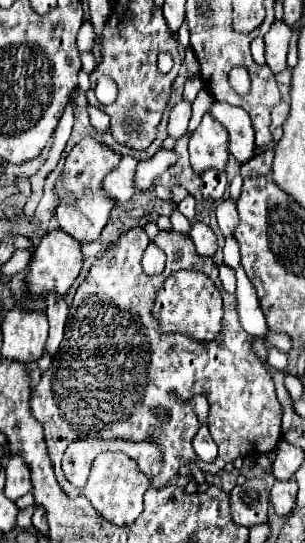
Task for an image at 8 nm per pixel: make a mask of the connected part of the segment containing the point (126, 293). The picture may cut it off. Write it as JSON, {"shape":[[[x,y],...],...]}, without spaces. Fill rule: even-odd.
{"shape":[[[132,228],[120,236],[120,242],[116,246],[110,246],[106,250],[106,254],[94,262],[86,280],[78,286],[78,290],[74,294],[62,346],[52,356],[48,370],[42,374],[40,384],[32,392],[32,414],[44,426],[48,454],[52,458],[56,480],[58,480],[60,488],[70,498],[84,494],[106,520],[126,522],[126,524],[134,522],[142,512],[142,496],[144,496],[146,488],[150,486],[146,476],[136,474],[136,462],[124,453],[106,452],[95,458],[88,484],[82,490],[74,488],[66,480],[66,476],[60,468],[62,452],[66,450],[68,442],[78,440],[78,438],[86,440],[92,436],[124,438],[124,440],[132,440],[132,442],[144,442],[144,440],[158,442],[158,446],[162,450],[162,470],[158,474],[156,486],[162,488],[170,482],[170,478],[174,478],[178,474],[178,468],[188,462],[198,464],[198,468],[202,472],[216,474],[218,470],[224,468],[226,462],[232,462],[236,458],[246,458],[250,454],[254,454],[254,458],[258,458],[260,454],[272,452],[276,448],[276,444],[280,442],[280,434],[282,434],[282,430],[280,430],[282,408],[276,398],[274,380],[270,376],[268,366],[264,366],[256,358],[256,354],[252,350],[252,336],[242,330],[238,312],[236,312],[236,296],[223,290],[218,266],[212,262],[212,258],[198,256],[192,240],[188,236],[162,230],[154,238],[154,242],[168,256],[166,268],[158,276],[148,276],[148,274],[144,274],[144,270],[140,266],[140,260],[142,260],[142,254],[144,254],[148,242],[150,240],[142,228]],[[182,268],[202,270],[204,274],[208,274],[212,278],[222,292],[224,316],[220,336],[210,344],[202,344],[202,342],[190,340],[182,334],[172,334],[168,338],[162,338],[158,332],[158,338],[150,338],[150,342],[146,342],[146,334],[150,334],[150,330],[142,330],[142,326],[158,326],[158,321],[152,316],[152,304],[154,304],[156,292],[158,292],[158,286],[162,286],[164,278],[170,276],[174,270],[182,270]],[[194,396],[206,396],[206,400],[208,400],[208,428],[212,432],[214,442],[218,444],[218,458],[212,464],[202,462],[192,450],[192,438],[200,428],[198,416],[194,414],[192,406],[188,406]]]}

